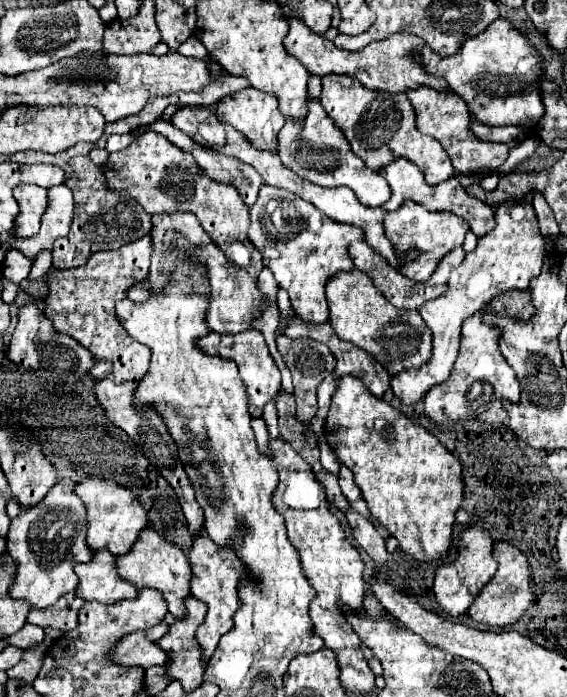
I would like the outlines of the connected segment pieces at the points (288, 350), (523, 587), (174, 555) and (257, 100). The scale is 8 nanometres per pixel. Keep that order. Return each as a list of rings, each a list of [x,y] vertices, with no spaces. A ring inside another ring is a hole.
[[[287,335],[277,337],[277,349],[283,355],[285,365],[293,373],[293,385],[295,385],[293,395],[297,397],[297,419],[309,421],[317,413],[317,387],[335,369],[335,357],[323,343],[317,343],[313,339],[295,339],[293,341]]]
[[[497,543],[493,547],[493,557],[499,563],[499,569],[495,573],[495,577],[487,583],[487,587],[477,595],[475,603],[469,607],[467,615],[475,621],[475,623],[483,623],[489,627],[507,627],[519,621],[519,617],[523,615],[523,611],[527,609],[527,605],[533,601],[533,591],[529,589],[529,565],[525,555],[509,545],[509,543]]]
[[[145,529],[141,531],[137,543],[133,543],[131,551],[127,555],[119,555],[115,561],[117,573],[129,581],[131,585],[135,585],[137,589],[141,587],[153,587],[157,591],[163,593],[167,605],[169,605],[169,613],[177,619],[181,619],[187,609],[183,599],[189,595],[189,581],[191,581],[191,565],[185,557],[185,553],[175,545],[165,541],[159,533],[155,533],[153,529]]]
[[[247,89],[241,93],[229,95],[219,103],[217,117],[223,123],[229,123],[237,131],[241,131],[245,135],[245,139],[249,139],[249,143],[253,143],[253,147],[265,149],[265,151],[277,151],[277,131],[281,131],[285,117],[277,109],[275,95],[269,95],[269,93],[263,93],[257,89]]]

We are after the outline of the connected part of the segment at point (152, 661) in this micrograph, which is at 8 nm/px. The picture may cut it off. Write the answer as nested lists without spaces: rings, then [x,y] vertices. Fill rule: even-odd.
[[[167,623],[157,625],[153,629],[147,631],[137,631],[137,633],[129,633],[125,635],[125,639],[121,639],[117,643],[117,647],[113,647],[113,651],[109,651],[109,661],[117,663],[117,665],[125,665],[125,667],[153,667],[153,665],[163,665],[165,663],[165,653],[155,645],[155,641],[165,635],[167,631]]]

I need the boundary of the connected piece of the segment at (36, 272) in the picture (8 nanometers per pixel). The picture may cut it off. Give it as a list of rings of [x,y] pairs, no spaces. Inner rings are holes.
[[[41,251],[41,255],[37,255],[37,259],[33,263],[33,269],[31,269],[29,277],[31,279],[41,277],[41,275],[45,275],[49,271],[49,267],[51,267],[51,251]]]

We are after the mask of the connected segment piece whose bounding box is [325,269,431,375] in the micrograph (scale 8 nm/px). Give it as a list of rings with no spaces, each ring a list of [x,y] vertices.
[[[357,269],[331,275],[327,287],[327,301],[331,309],[329,323],[335,329],[335,335],[341,341],[349,341],[363,351],[371,353],[391,375],[421,367],[429,361],[431,355],[431,331],[423,325],[423,319],[417,311],[401,311],[393,307],[369,281],[369,277]]]

